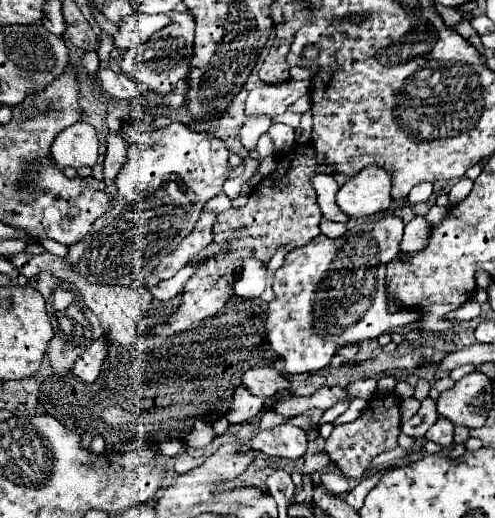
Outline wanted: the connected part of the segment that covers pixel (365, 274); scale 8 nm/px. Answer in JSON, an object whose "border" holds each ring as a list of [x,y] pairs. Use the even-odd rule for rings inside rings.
{"border":[[[386,213],[382,219],[356,225],[340,239],[318,235],[306,247],[298,247],[286,255],[284,265],[274,275],[276,301],[268,303],[266,311],[268,341],[272,349],[284,359],[286,373],[316,373],[330,363],[338,347],[376,339],[386,331],[406,327],[418,319],[414,311],[404,309],[402,313],[388,313],[386,309],[386,263],[400,253],[398,245],[402,241],[402,231],[402,219]]]}

